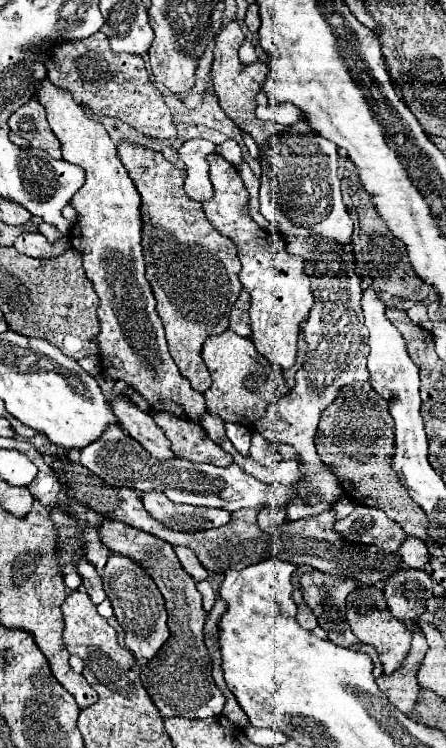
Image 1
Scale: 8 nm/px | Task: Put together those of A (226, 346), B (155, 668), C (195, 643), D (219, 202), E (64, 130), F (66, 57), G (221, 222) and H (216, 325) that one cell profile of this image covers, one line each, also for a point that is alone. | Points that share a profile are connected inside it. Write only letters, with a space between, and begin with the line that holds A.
A
B C
D G
E
F
H

